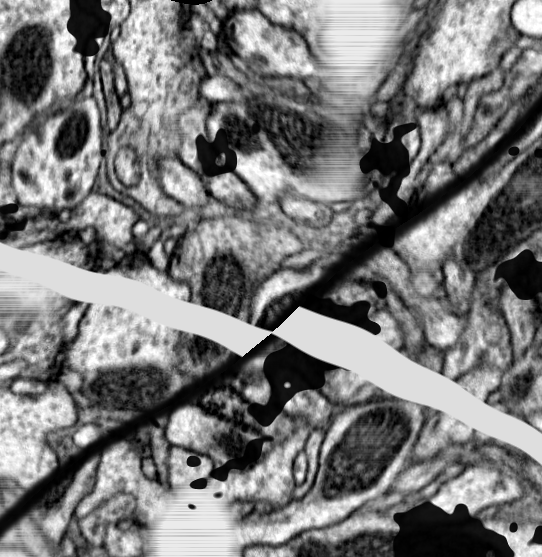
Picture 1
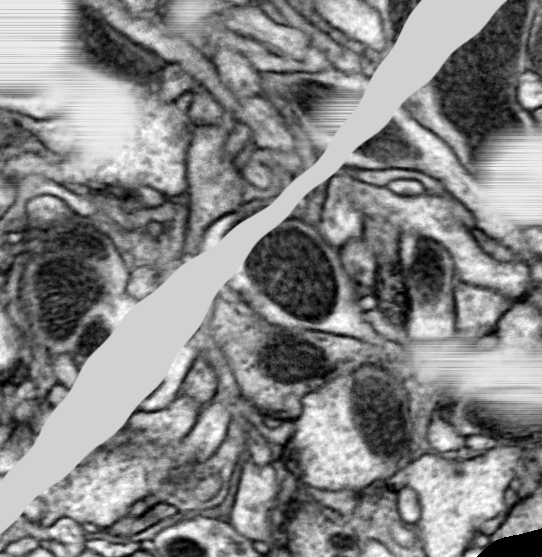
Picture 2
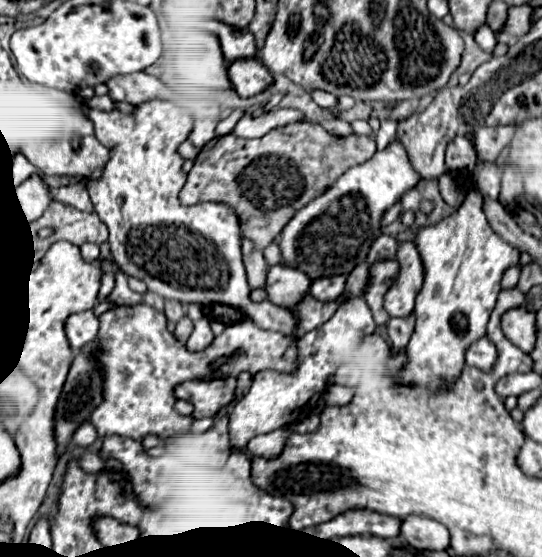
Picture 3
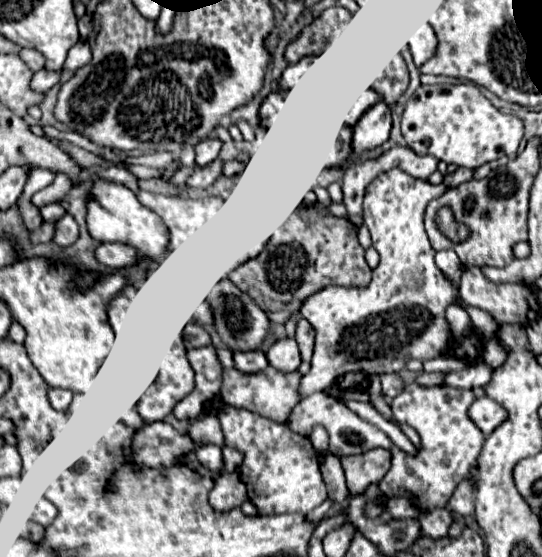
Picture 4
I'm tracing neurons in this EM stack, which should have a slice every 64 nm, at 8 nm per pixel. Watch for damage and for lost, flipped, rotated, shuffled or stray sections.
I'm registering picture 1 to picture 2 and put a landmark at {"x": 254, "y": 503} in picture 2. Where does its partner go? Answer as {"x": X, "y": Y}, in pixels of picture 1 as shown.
{"x": 104, "y": 216}

